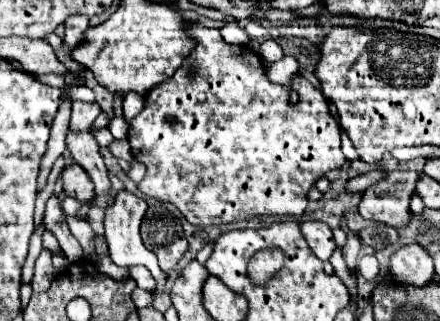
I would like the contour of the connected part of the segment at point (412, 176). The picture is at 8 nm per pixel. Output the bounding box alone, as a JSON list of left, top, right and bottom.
[359,170,419,230]

